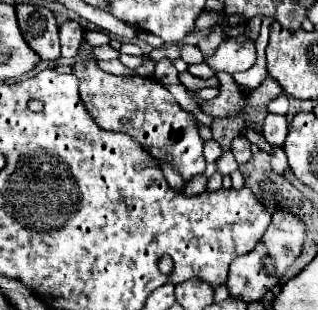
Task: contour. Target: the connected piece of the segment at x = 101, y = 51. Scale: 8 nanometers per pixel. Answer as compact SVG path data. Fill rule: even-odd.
M83 43L85 49L89 49L93 53L95 59L99 61L111 61L111 59L117 59L119 57L119 51L115 51L111 45L103 45L103 47L89 47L87 43Z

